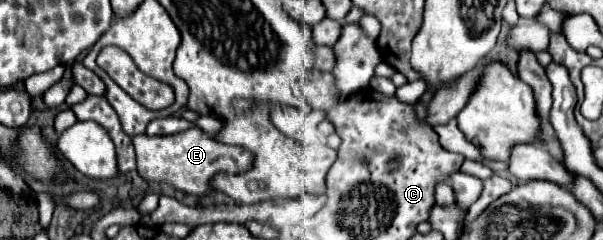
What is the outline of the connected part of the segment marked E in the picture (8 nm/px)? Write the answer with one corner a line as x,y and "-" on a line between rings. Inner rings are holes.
192,127
188,131
168,135
168,137
148,137
136,135
132,139
136,149
138,173
150,183
168,183
184,193
202,197
210,195
210,181
218,173
244,173
252,167
252,153
248,149
226,145
216,141
212,135
204,133
200,127

